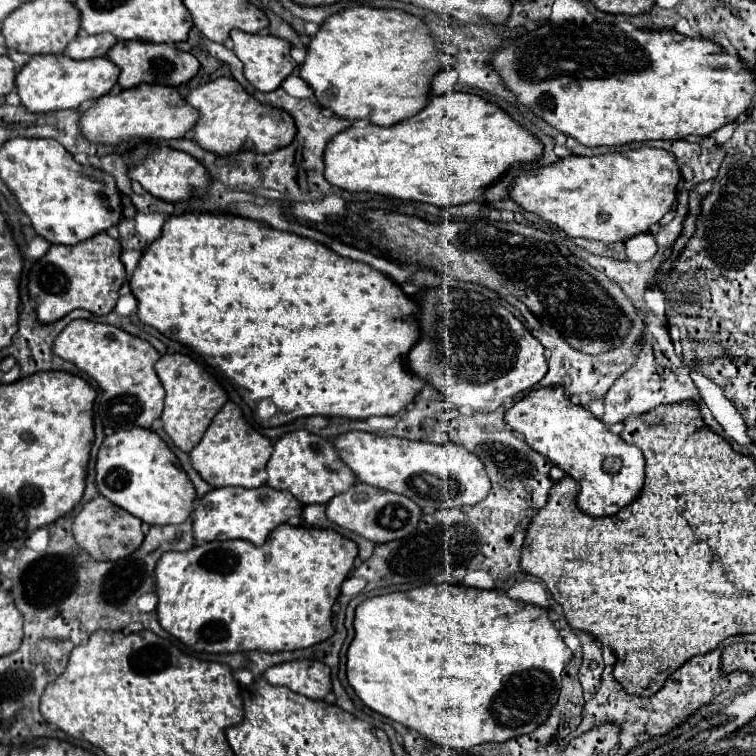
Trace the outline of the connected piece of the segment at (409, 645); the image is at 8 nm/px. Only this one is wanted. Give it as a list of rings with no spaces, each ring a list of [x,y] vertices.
[[[438,584],[438,586],[420,586],[414,590],[406,592],[392,592],[384,596],[374,596],[364,600],[356,608],[356,618],[354,618],[354,640],[348,648],[348,664],[346,664],[346,676],[358,698],[374,712],[400,722],[402,726],[420,732],[424,738],[446,744],[450,748],[472,748],[478,744],[486,742],[504,742],[514,736],[528,734],[536,730],[546,718],[550,708],[558,700],[560,692],[560,674],[562,668],[568,664],[572,658],[572,650],[562,642],[558,630],[554,628],[552,620],[548,618],[548,610],[534,606],[534,604],[524,604],[518,600],[508,598],[502,590],[478,590],[478,588],[468,588],[468,586],[450,586],[450,584]]]

